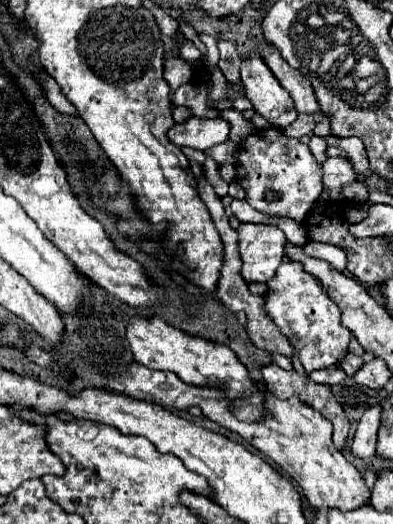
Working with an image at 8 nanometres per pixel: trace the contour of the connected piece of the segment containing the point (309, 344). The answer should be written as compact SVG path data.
M283 260L275 276L267 282L265 310L273 318L273 322L279 326L281 334L285 334L291 346L299 352L301 364L307 374L313 370L339 364L345 358L351 332L341 326L341 312L337 304L333 304L329 296L325 296L325 290L319 288L313 276L309 276L307 272L301 272L301 264Z

